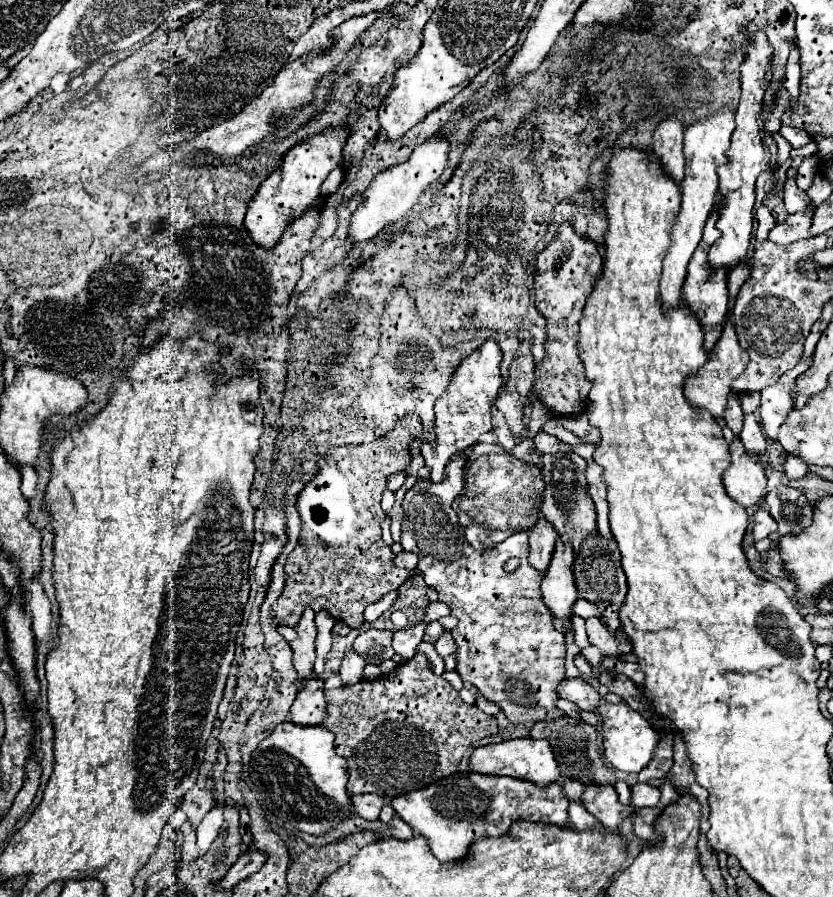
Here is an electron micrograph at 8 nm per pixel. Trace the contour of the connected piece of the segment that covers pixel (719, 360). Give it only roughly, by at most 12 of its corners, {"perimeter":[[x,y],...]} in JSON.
{"perimeter":[[734,322],[708,362],[684,382],[684,396],[722,416],[732,380],[748,364]]}

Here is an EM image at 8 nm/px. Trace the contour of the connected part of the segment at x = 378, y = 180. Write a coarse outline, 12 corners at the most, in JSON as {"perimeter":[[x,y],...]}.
{"perimeter":[[428,138],[378,174],[348,242],[372,240],[444,172],[450,142]]}

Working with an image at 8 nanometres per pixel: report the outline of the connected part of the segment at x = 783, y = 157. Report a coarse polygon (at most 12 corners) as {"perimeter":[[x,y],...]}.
{"perimeter":[[778,132],[774,140],[778,144],[778,164],[790,158],[790,146]]}

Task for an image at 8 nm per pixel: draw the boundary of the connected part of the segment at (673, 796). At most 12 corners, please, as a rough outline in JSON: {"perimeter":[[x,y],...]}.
{"perimeter":[[672,784],[660,786],[660,804],[666,808],[678,800]]}

